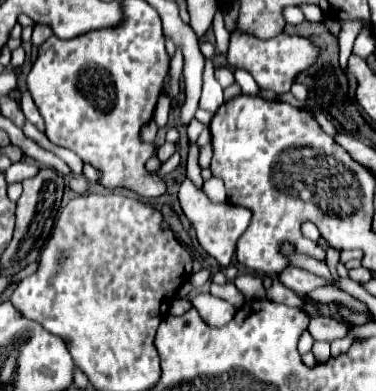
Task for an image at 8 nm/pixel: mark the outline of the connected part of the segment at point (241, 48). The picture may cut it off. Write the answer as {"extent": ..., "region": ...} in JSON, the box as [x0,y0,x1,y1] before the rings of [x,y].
{"extent":[227,29,319,95],"region":[[[241,29],[231,33],[229,53],[227,53],[227,61],[229,61],[231,67],[247,69],[261,89],[271,89],[279,95],[289,93],[297,75],[301,75],[309,67],[313,67],[317,57],[319,57],[319,47],[307,37],[281,33],[273,39],[257,39],[255,35],[251,35],[247,31],[241,31]]]}

